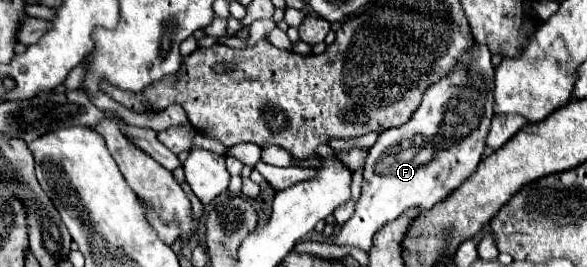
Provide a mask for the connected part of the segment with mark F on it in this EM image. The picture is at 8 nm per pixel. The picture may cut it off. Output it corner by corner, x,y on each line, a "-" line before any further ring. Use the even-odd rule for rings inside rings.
473,45
473,51
461,59
445,79
439,79
437,85
429,87
423,95
421,105
411,115
407,123
395,129
387,129
379,135
377,143
369,149
363,173
363,189
357,201
355,215
341,225
341,231
335,235
337,245
355,245
363,251
369,251
373,245
373,235
389,221
397,219
405,209
421,209
427,211
435,203
443,201
451,191
455,191
465,179
473,175
477,169
481,155
485,151
485,135
489,131
489,123
493,119
493,65
489,65
489,49
483,45
-
417,137
433,139
437,151
417,151

